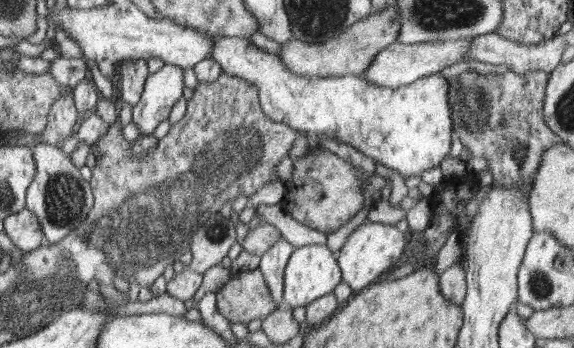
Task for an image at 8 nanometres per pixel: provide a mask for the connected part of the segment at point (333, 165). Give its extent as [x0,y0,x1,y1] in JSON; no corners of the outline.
[282,144,372,234]

